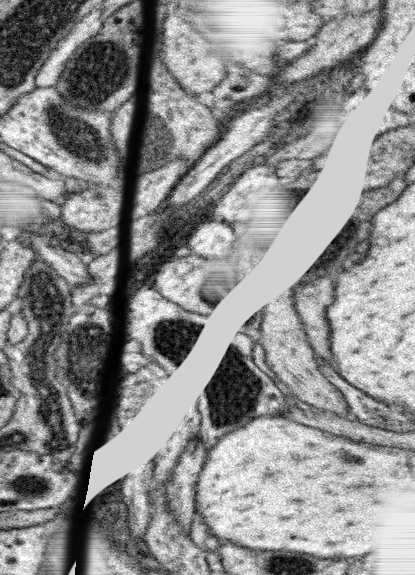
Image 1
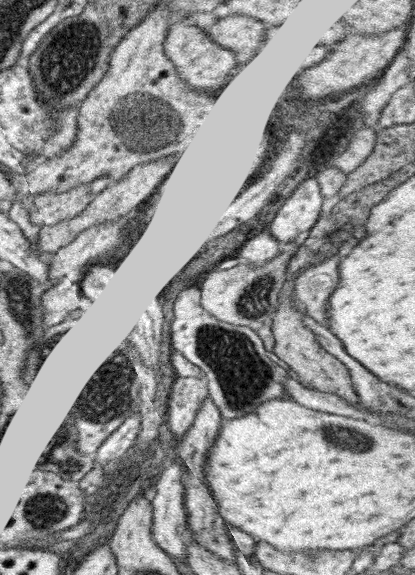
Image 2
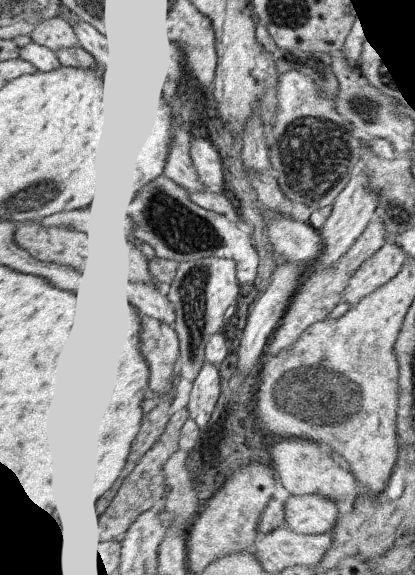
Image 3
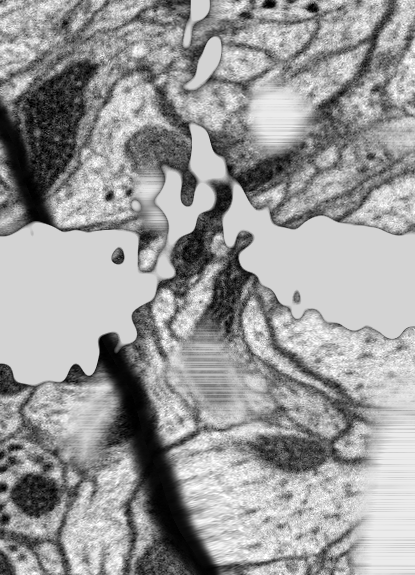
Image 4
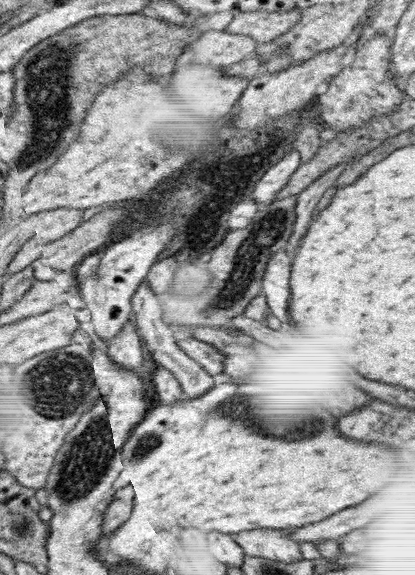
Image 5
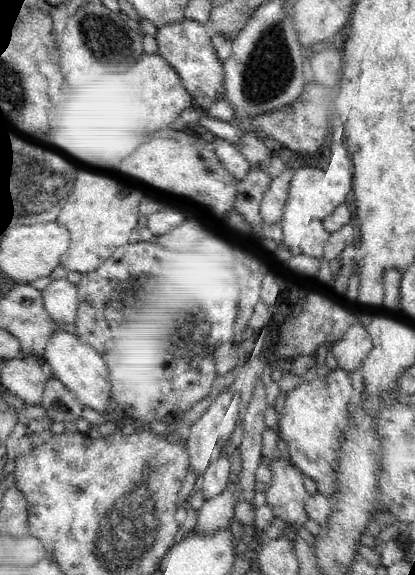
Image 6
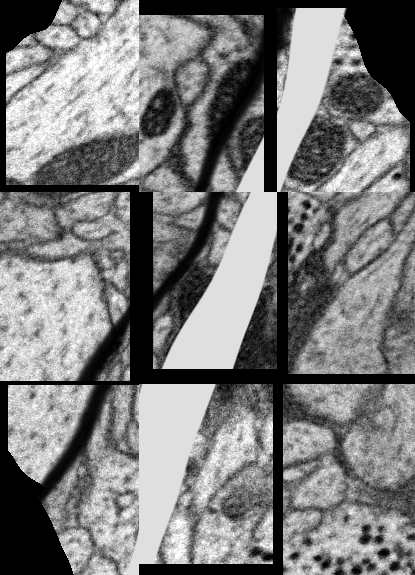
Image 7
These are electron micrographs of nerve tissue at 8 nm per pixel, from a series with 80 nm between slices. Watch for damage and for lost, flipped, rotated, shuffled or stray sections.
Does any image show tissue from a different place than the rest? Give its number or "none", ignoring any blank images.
6

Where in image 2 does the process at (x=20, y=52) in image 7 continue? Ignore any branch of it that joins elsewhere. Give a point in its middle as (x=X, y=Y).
(x=320, y=566)

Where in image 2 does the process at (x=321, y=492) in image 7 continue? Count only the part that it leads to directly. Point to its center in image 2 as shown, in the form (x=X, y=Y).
(x=239, y=34)

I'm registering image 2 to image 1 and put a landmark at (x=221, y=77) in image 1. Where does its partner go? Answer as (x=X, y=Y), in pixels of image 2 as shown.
(x=228, y=64)

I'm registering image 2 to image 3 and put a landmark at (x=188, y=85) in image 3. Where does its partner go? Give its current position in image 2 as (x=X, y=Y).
(x=161, y=496)

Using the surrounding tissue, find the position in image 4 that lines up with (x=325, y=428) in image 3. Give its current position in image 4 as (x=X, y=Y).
(x=167, y=125)

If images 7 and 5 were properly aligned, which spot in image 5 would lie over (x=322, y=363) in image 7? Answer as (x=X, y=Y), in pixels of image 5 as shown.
(x=143, y=148)

